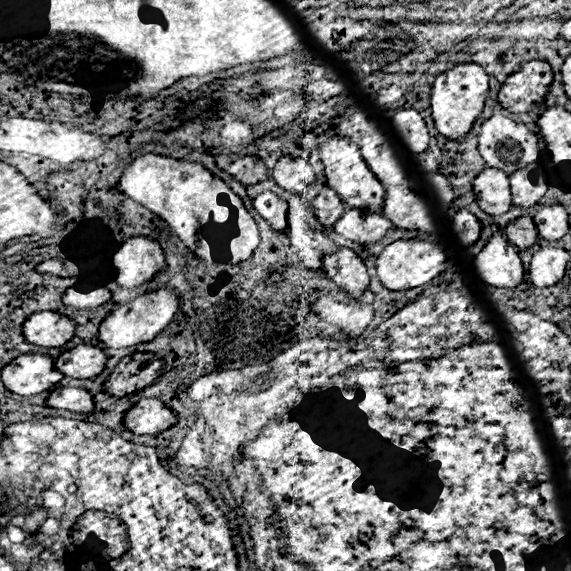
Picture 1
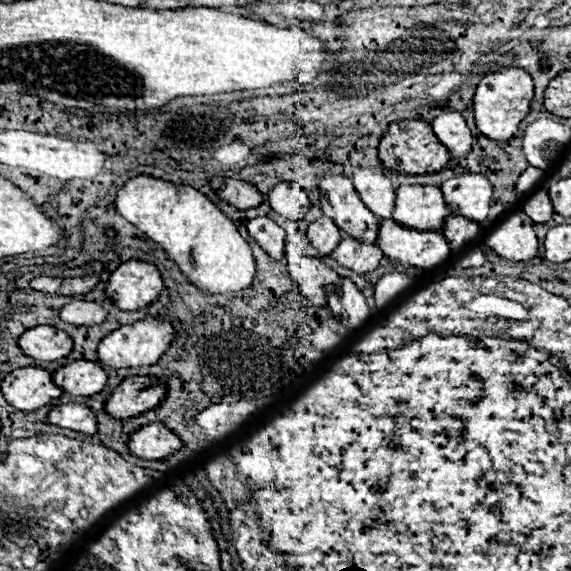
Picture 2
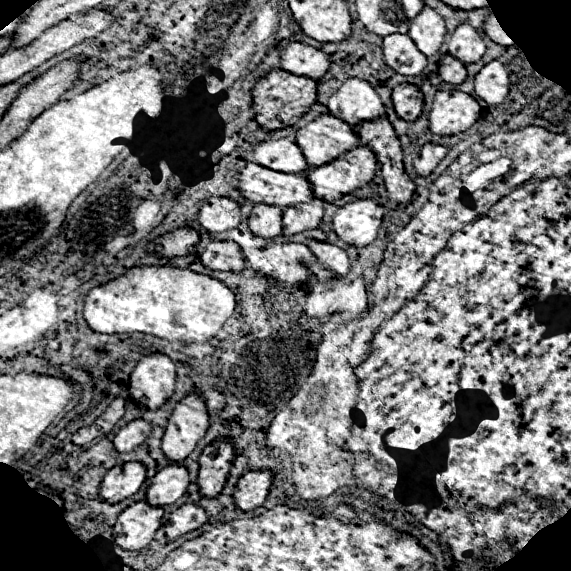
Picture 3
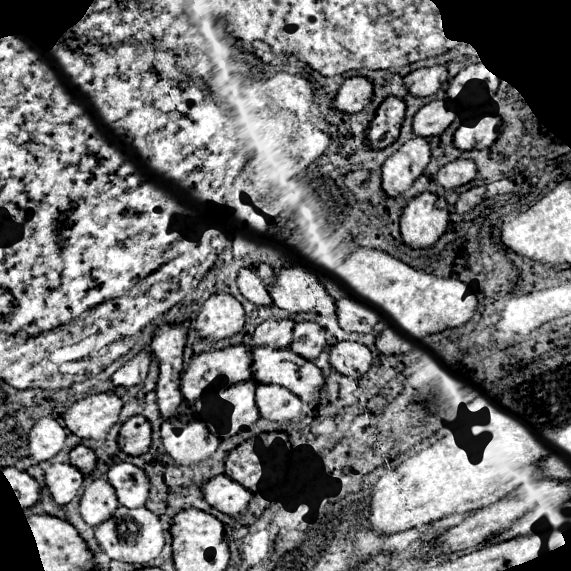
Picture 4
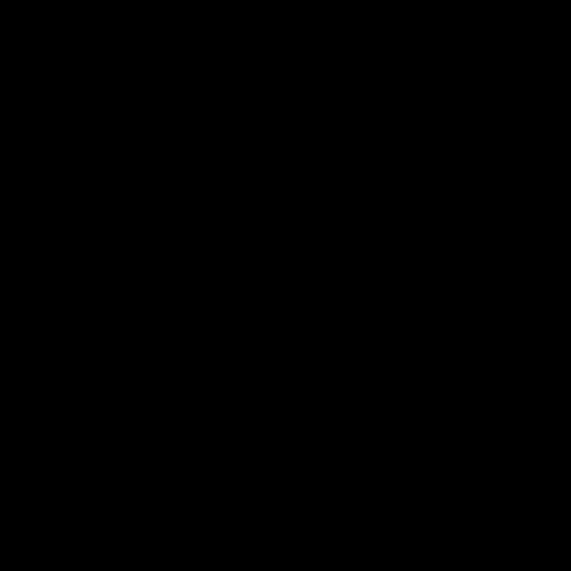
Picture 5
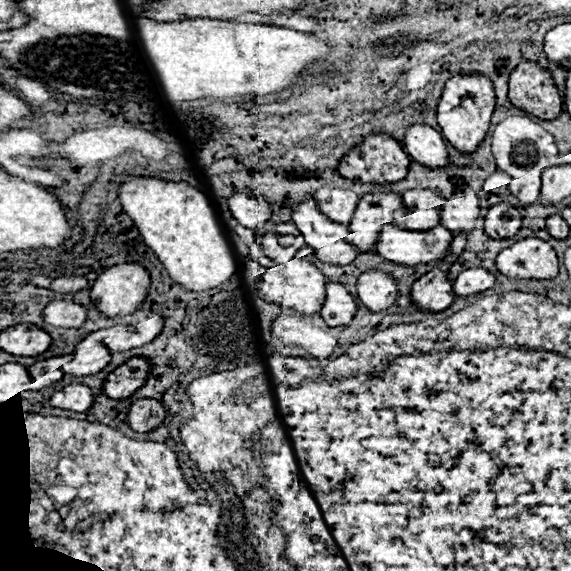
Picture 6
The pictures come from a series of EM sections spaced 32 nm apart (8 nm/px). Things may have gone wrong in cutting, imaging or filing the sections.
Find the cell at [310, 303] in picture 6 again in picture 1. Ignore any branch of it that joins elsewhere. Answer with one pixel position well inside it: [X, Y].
[312, 246]

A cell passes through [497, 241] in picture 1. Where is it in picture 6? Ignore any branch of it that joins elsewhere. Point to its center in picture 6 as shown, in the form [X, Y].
[531, 260]

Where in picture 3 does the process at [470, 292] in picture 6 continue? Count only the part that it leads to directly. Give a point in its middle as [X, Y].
[427, 161]

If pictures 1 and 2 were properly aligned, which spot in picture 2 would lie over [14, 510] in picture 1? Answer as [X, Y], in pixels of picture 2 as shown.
[25, 533]

